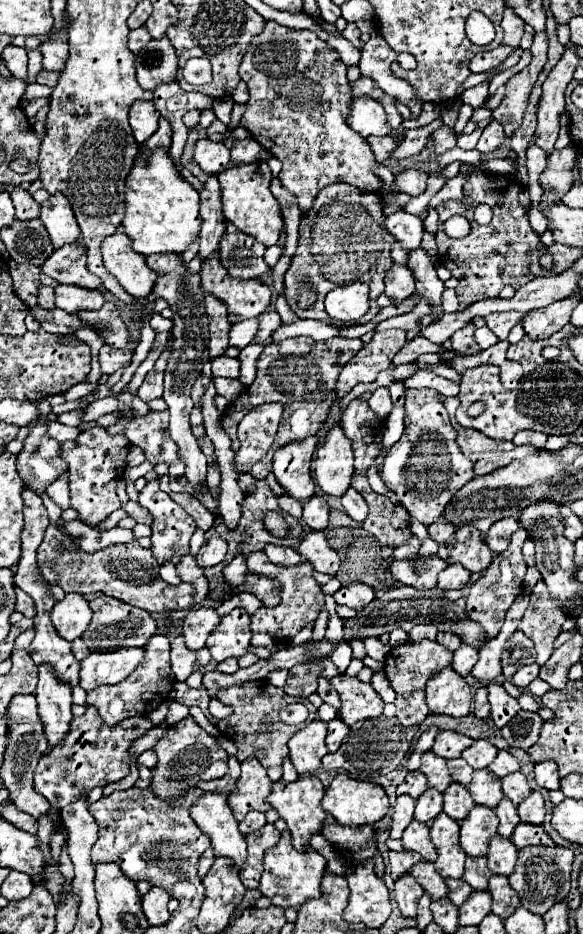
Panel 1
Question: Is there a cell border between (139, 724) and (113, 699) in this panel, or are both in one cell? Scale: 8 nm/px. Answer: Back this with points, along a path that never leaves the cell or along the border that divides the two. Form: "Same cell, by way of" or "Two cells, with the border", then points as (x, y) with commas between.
Two cells, with the border (87, 705), (93, 705), (98, 710), (98, 713), (100, 713), (100, 717), (111, 726), (134, 715), (148, 716)

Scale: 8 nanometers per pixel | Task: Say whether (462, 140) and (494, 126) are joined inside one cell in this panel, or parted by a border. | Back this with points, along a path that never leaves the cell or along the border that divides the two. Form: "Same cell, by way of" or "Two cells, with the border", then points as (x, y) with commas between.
Two cells, with the border (476, 149), (476, 145), (478, 145), (478, 141), (482, 136), (483, 130)

